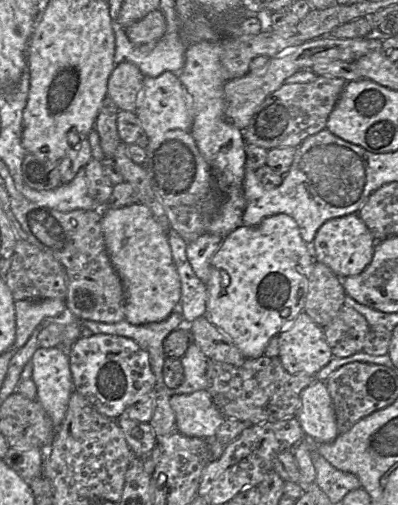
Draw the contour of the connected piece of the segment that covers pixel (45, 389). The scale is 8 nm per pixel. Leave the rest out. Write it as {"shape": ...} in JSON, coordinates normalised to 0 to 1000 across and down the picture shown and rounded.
{"shape":[[[153,685],[106,689],[85,697],[80,754],[93,768],[93,792],[128,832],[136,850],[158,834],[186,758],[173,727],[173,699]]]}

